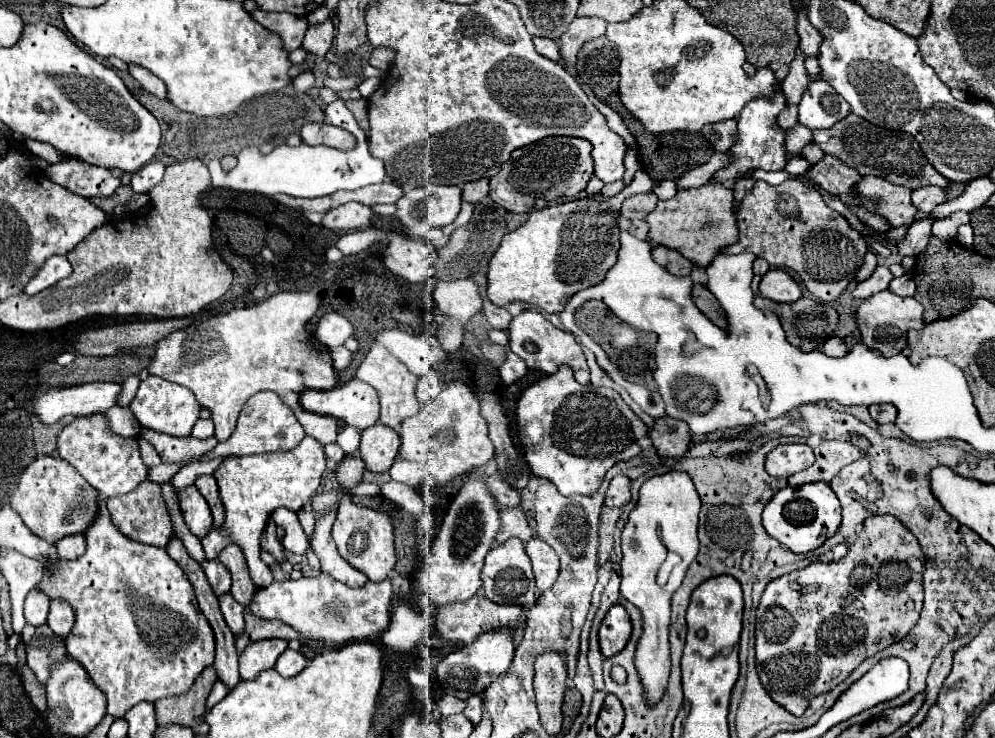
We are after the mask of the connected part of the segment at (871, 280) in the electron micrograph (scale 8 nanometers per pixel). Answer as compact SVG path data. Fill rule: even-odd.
M877 266L875 272L867 280L863 280L855 286L853 298L869 298L869 296L885 290L891 280L893 280L893 274L889 272L889 268L887 266Z

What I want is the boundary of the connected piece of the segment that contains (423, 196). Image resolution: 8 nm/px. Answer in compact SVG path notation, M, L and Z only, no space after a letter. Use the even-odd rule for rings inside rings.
M427 184L409 190L397 202L397 218L413 238L427 236L437 226L451 224L461 210L461 188Z

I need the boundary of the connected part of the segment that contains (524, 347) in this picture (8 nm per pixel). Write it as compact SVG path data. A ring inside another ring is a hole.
M523 310L519 316L515 316L509 324L509 348L515 352L523 362L533 368L541 370L545 374L555 374L561 364L567 364L575 372L575 380L579 384L589 384L589 366L585 362L585 356L581 352L581 346L577 344L575 336L555 328L551 322L547 322L537 310Z

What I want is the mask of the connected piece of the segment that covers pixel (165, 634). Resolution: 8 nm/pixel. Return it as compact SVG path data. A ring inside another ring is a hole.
M101 508L99 520L87 528L85 538L87 550L81 558L57 562L45 570L43 580L37 584L37 590L45 592L49 600L67 602L75 614L73 630L65 640L67 652L87 668L91 680L107 694L107 712L113 718L123 718L139 702L153 704L167 696L185 694L215 658L213 630L199 610L185 572L163 548L139 544L119 532L107 508Z

